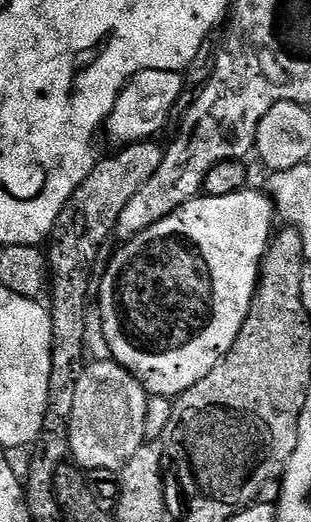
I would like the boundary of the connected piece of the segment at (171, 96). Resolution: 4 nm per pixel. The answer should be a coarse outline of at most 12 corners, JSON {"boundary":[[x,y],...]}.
{"boundary":[[144,70],[118,93],[114,146],[157,137],[182,96],[182,72]]}

